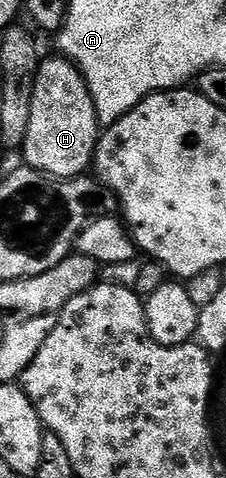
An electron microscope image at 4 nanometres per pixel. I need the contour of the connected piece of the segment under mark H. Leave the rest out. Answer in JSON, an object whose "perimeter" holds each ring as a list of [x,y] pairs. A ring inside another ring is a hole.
{"perimeter":[[[55,58],[39,60],[29,129],[22,146],[23,162],[54,179],[75,179],[83,176],[87,167],[89,170],[93,166],[102,124],[98,121],[90,89],[80,70],[69,59]]]}

